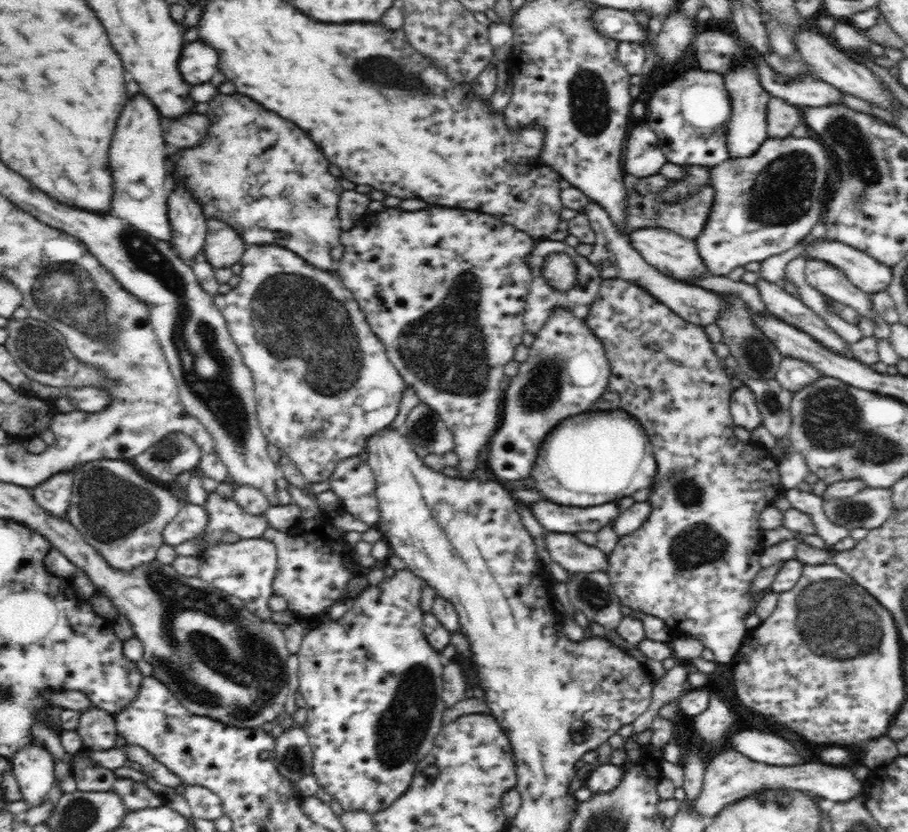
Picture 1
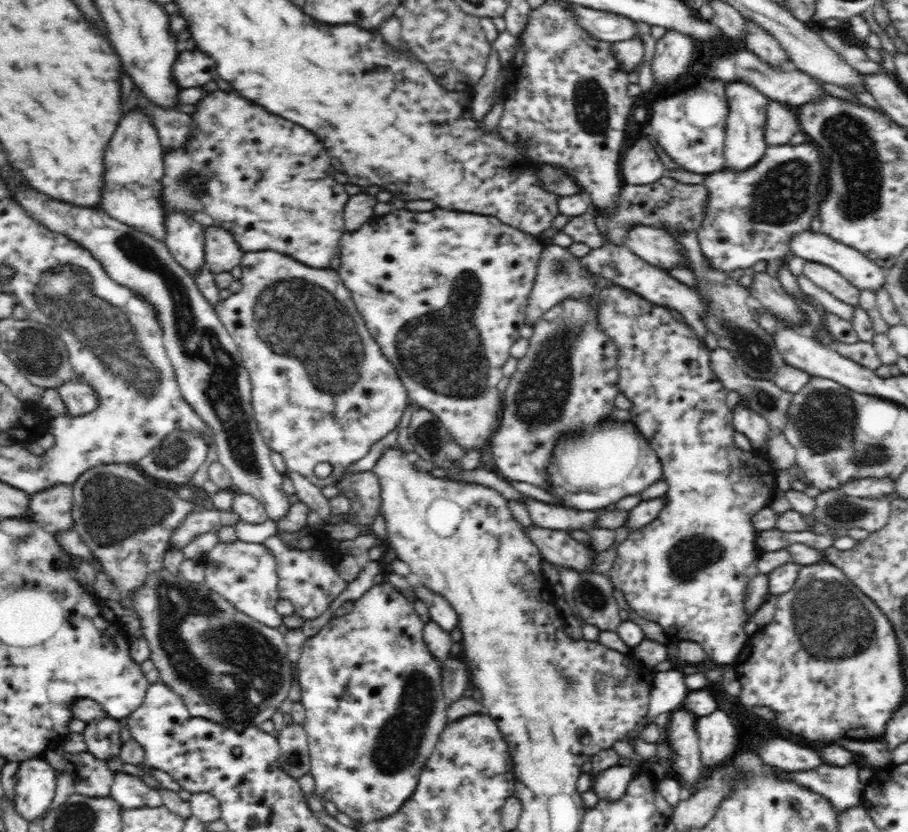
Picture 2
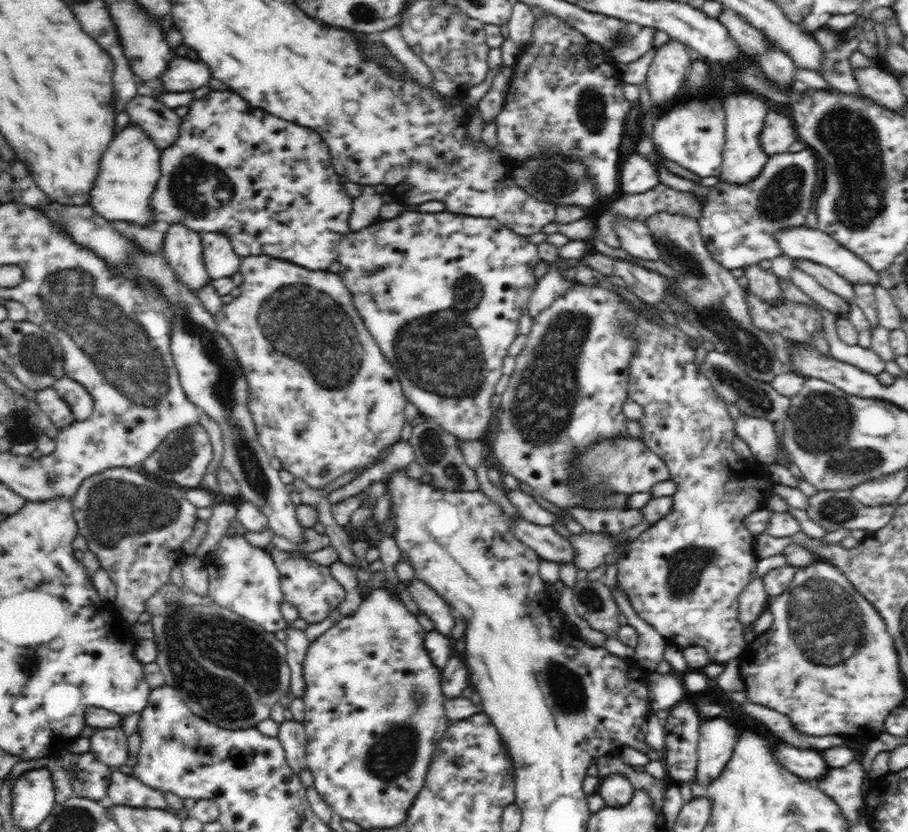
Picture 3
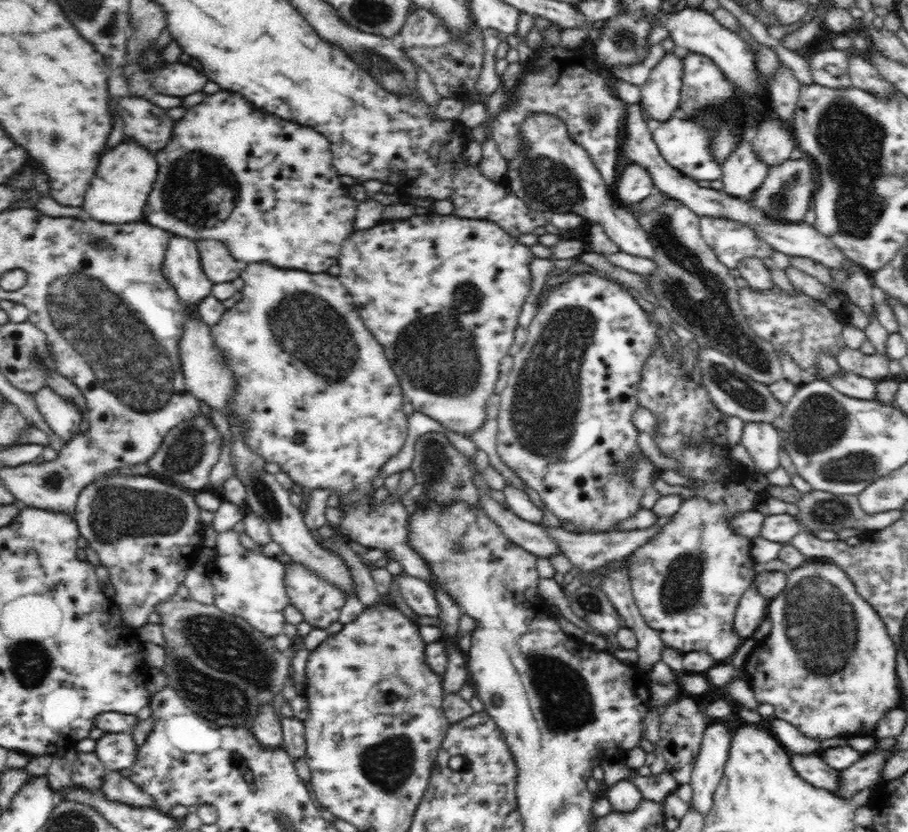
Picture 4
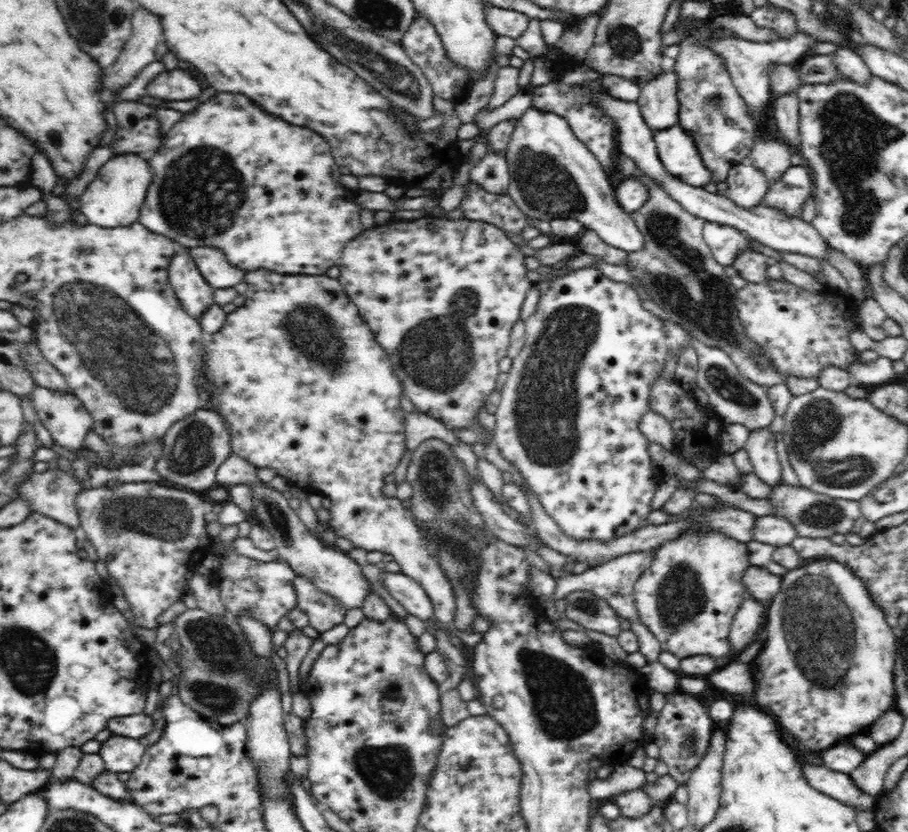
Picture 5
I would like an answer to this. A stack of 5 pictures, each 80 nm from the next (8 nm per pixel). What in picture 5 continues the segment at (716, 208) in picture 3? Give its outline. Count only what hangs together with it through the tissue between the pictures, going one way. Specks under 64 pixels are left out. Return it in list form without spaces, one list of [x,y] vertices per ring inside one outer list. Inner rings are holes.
[[[806,164],[791,165],[780,180],[769,185],[763,204],[786,213],[791,217],[800,217],[804,201],[813,196],[813,180]],[[705,222],[704,241],[708,244],[716,262],[722,267],[732,266],[742,250],[758,252],[759,245],[733,226],[716,222]]]

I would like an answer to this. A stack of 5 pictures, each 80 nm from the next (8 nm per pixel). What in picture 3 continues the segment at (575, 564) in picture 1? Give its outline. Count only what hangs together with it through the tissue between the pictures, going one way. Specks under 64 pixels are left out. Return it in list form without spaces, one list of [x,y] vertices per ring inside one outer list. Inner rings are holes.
[[[511,519],[515,537],[529,546],[541,559],[555,563],[573,563],[575,550],[567,537],[554,531],[552,525],[539,525],[524,519]]]

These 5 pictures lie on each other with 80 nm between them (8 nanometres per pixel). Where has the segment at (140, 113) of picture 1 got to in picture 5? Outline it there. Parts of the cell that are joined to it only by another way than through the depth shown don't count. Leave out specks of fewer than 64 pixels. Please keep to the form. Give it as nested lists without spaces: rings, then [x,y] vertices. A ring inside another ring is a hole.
[[[118,154],[112,156],[100,169],[97,177],[86,187],[81,196],[79,211],[88,223],[104,229],[130,226],[139,220],[143,200],[151,186],[151,165],[145,154]]]

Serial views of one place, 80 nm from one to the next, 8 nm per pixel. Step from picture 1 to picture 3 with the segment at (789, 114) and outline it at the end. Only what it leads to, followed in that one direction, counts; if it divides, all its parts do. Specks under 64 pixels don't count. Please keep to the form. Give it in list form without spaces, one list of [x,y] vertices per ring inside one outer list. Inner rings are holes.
[[[771,104],[759,134],[763,151],[768,155],[789,152],[788,148],[797,140],[792,117],[781,110],[780,106]]]

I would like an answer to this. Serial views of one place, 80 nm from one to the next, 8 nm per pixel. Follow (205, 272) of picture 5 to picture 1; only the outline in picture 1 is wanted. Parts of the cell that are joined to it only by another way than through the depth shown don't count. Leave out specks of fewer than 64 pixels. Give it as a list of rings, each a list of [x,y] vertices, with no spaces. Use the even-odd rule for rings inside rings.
[[[215,218],[207,219],[207,238],[203,252],[214,269],[230,268],[246,251],[244,241],[232,227]]]

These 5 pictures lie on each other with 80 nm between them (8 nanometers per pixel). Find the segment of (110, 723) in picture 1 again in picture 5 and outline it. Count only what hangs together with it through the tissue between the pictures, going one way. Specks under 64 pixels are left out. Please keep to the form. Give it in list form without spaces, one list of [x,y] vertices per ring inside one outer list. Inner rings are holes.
[[[112,735],[106,742],[101,744],[99,756],[103,759],[105,770],[112,773],[130,773],[142,762],[145,749],[136,739]]]

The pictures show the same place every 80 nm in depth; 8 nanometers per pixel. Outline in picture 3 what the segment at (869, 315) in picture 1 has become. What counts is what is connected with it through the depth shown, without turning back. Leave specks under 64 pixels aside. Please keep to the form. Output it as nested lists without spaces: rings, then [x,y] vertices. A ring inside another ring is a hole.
[[[794,259],[793,264],[796,269],[812,276],[824,290],[828,289],[830,292],[838,294],[848,303],[854,303],[854,285],[846,281],[842,276],[839,276],[834,270],[810,260]]]

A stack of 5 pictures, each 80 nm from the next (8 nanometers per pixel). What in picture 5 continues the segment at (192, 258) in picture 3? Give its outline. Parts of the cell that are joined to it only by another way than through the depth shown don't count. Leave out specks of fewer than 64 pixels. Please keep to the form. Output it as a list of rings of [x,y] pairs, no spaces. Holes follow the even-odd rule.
[[[182,247],[181,252],[175,254],[168,275],[170,285],[184,311],[192,319],[199,320],[215,302],[214,288],[208,285],[204,277],[200,275],[194,259],[190,257],[190,249]]]

